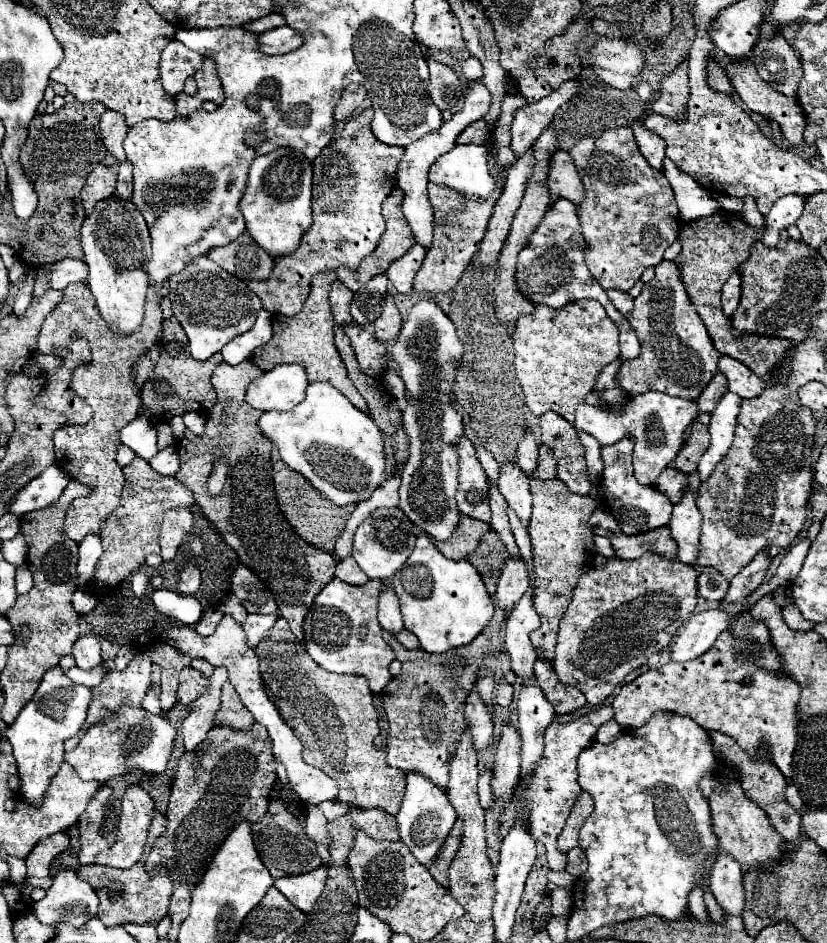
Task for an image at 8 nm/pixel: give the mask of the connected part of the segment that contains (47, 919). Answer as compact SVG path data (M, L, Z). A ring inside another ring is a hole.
M62 871L56 875L52 887L42 901L36 901L32 913L38 921L56 925L70 923L74 927L84 925L98 911L98 897L94 889L78 879L74 871Z

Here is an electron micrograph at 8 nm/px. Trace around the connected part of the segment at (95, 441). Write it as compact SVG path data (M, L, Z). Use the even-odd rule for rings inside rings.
M72 283L64 289L62 303L44 321L44 323L76 321L74 331L80 337L88 339L90 353L92 353L92 359L74 371L72 389L78 393L78 397L90 403L90 407L94 409L94 417L86 425L68 425L54 433L56 465L60 465L60 469L68 473L70 479L80 481L92 489L88 497L78 497L66 509L64 533L76 543L80 543L88 533L100 535L104 521L114 511L114 507L118 507L118 501L120 501L124 473L122 473L122 467L114 459L120 447L120 429L136 417L142 405L140 395L134 391L134 383L132 383L132 363L150 351L150 347L158 341L160 331L162 331L162 309L160 309L160 299L158 299L154 285L148 287L144 309L146 309L144 321L140 329L136 329L136 333L130 333L130 335L116 333L116 329L112 329L106 321L102 321L88 285Z

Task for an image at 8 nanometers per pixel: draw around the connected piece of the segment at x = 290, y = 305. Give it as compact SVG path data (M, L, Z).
M364 109L360 115L352 117L344 125L342 133L338 137L334 137L334 141L328 147L324 147L320 157L314 159L314 189L312 189L312 193L314 193L314 197L312 197L314 223L312 223L312 227L302 235L302 241L296 251L292 251L288 257L276 259L272 275L268 279L248 283L250 289L260 297L262 307L266 311L282 313L286 317L296 315L302 309L302 305L310 293L310 279L316 273L328 271L328 269L336 271L340 265L344 265L348 269L356 269L360 265L360 261L376 249L376 245L386 229L380 207L382 207L382 201L388 197L388 193L392 193L392 189L396 187L396 165L398 165L404 149L384 145L372 135L372 131L370 131L372 115L374 115L372 109Z

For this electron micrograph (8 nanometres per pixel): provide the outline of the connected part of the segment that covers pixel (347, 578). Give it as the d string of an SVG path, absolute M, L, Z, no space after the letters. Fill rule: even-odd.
M352 556L346 559L340 559L336 565L335 576L340 580L350 583L351 585L363 585L369 578L366 574L354 563Z

